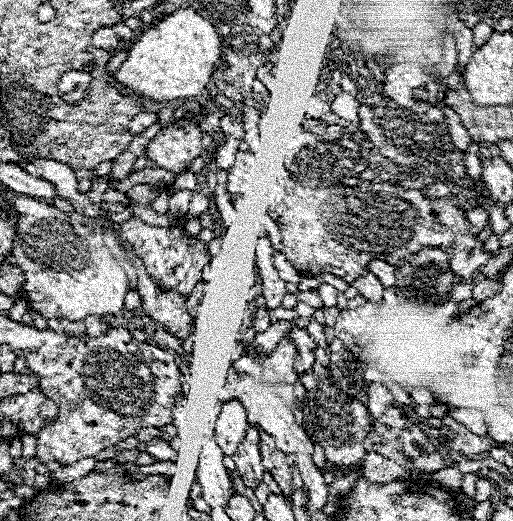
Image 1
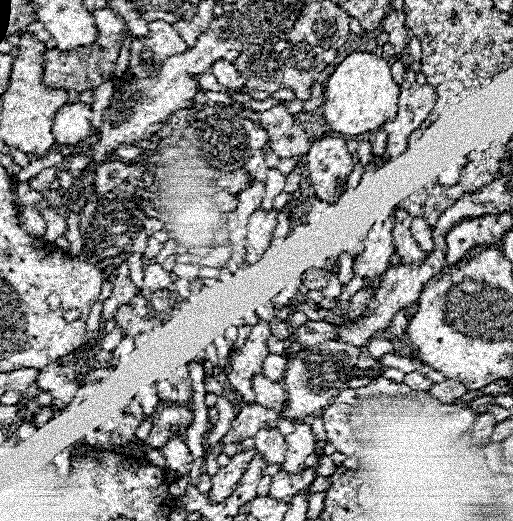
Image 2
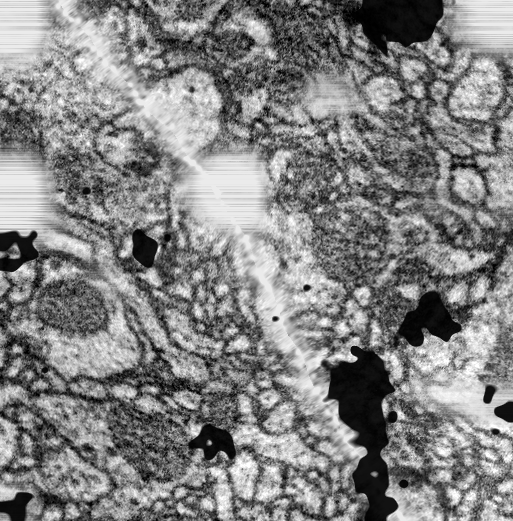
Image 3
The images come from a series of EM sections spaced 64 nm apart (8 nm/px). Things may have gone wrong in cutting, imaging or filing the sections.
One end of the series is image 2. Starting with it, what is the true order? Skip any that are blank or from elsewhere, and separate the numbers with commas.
2, 3, 1

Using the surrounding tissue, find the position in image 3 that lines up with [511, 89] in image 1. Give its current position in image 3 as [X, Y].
[491, 109]

